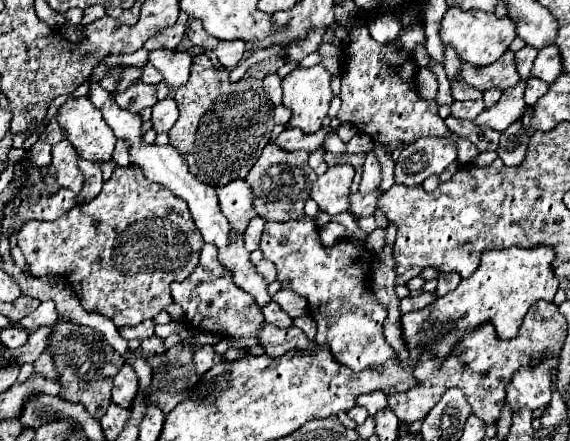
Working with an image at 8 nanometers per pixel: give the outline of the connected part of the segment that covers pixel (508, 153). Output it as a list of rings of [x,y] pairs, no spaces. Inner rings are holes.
[[[518,120],[516,124],[508,126],[502,136],[500,136],[500,146],[498,146],[498,156],[504,160],[506,166],[520,166],[526,158],[526,150],[528,150],[528,142],[530,136],[524,130],[522,120]]]

